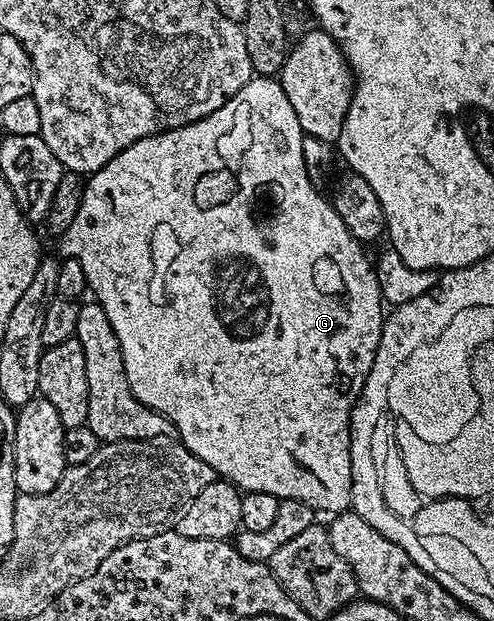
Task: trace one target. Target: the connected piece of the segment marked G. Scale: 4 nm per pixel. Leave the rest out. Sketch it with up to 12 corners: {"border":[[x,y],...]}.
{"border":[[280,79],[139,138],[63,243],[131,394],[351,505],[376,267]]}

